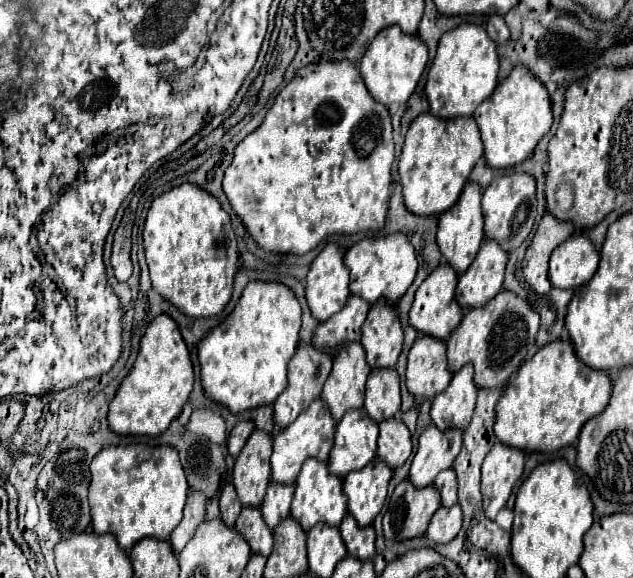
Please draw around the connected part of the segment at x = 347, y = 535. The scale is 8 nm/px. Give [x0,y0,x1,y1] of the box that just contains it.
[341,516,375,560]

